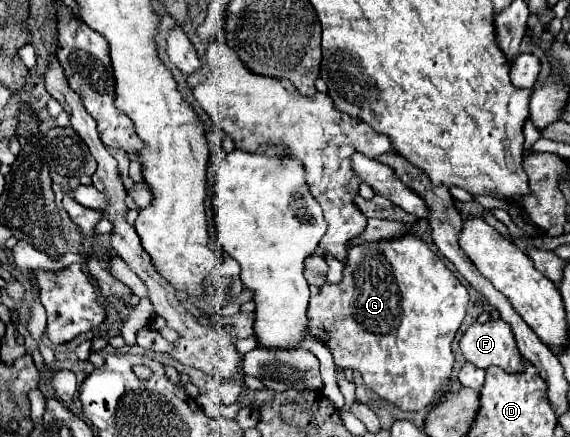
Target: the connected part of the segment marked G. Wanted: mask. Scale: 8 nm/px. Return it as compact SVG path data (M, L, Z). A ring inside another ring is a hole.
M406 235L394 241L352 247L348 253L348 265L344 267L342 283L322 285L320 293L310 299L308 311L312 333L324 339L330 353L334 355L336 365L360 371L364 383L374 393L394 403L402 411L428 413L450 389L454 365L450 343L464 319L466 305L466 287L418 235Z

